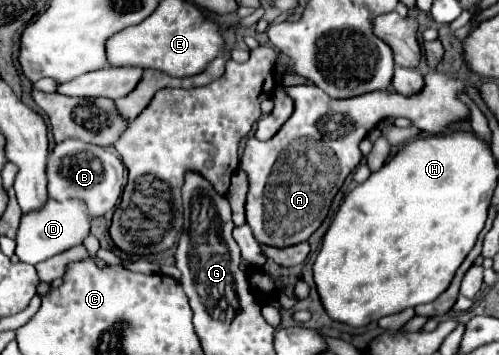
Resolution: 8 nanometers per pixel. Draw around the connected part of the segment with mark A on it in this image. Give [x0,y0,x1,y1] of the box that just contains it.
[240,72,470,248]

